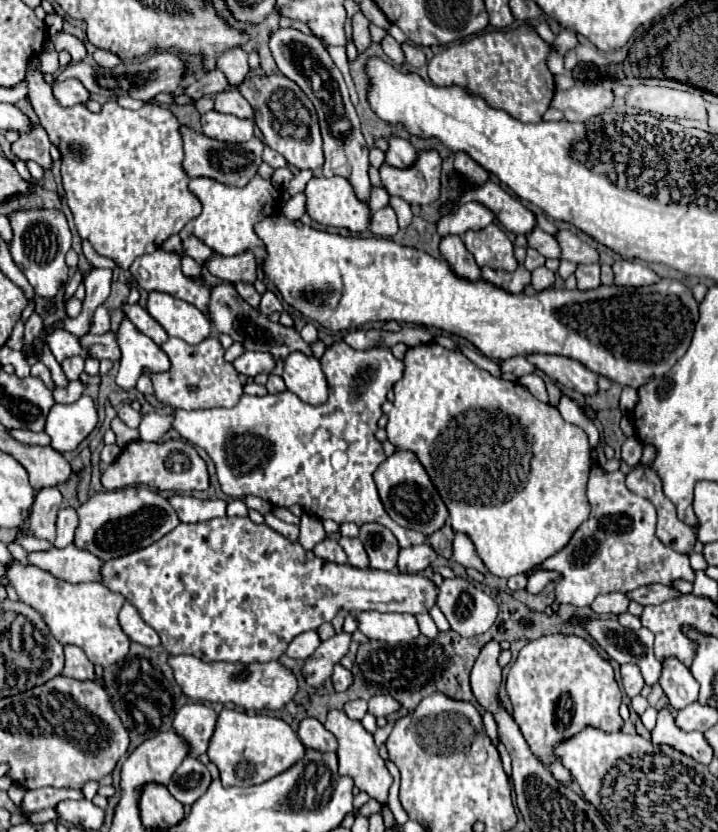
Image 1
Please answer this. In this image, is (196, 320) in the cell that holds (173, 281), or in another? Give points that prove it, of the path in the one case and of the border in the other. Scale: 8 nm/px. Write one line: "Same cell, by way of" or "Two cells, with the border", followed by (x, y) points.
Two cells, with the border (148, 293), (152, 291), (166, 292), (175, 298), (194, 304), (203, 314), (208, 315)

